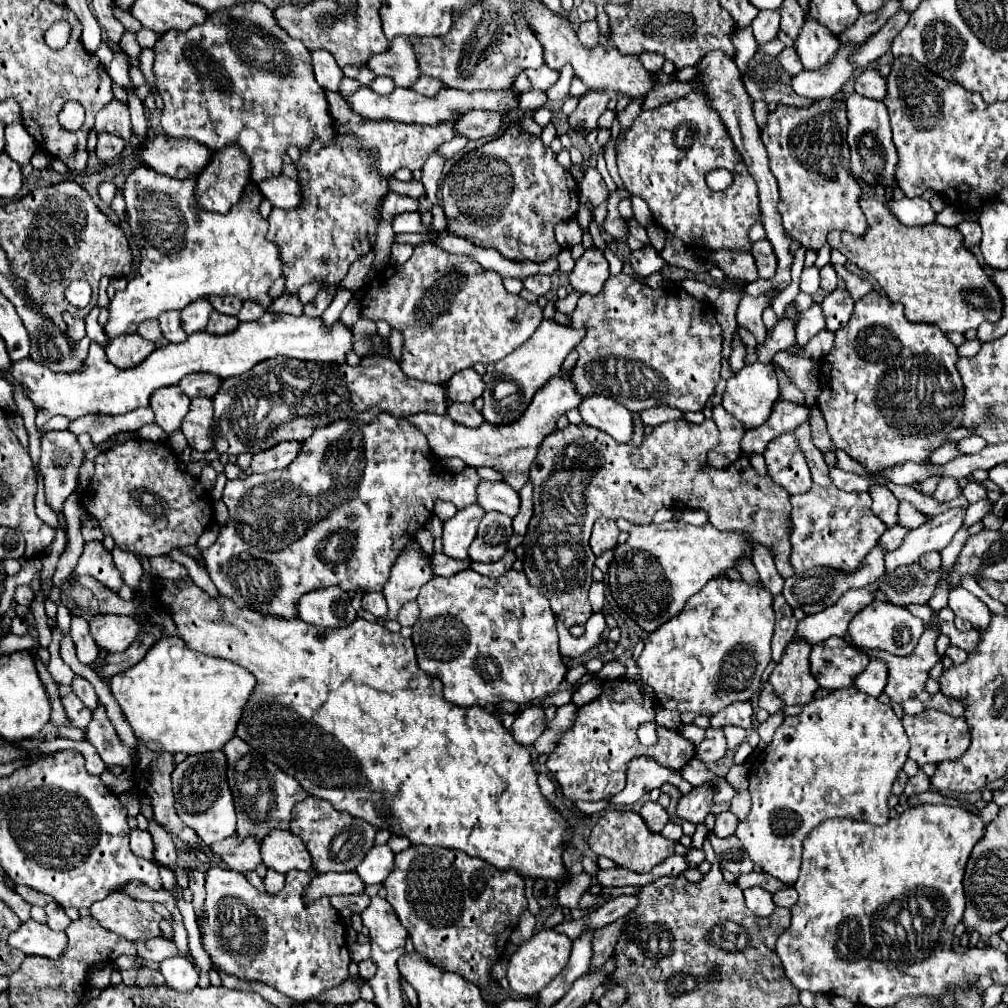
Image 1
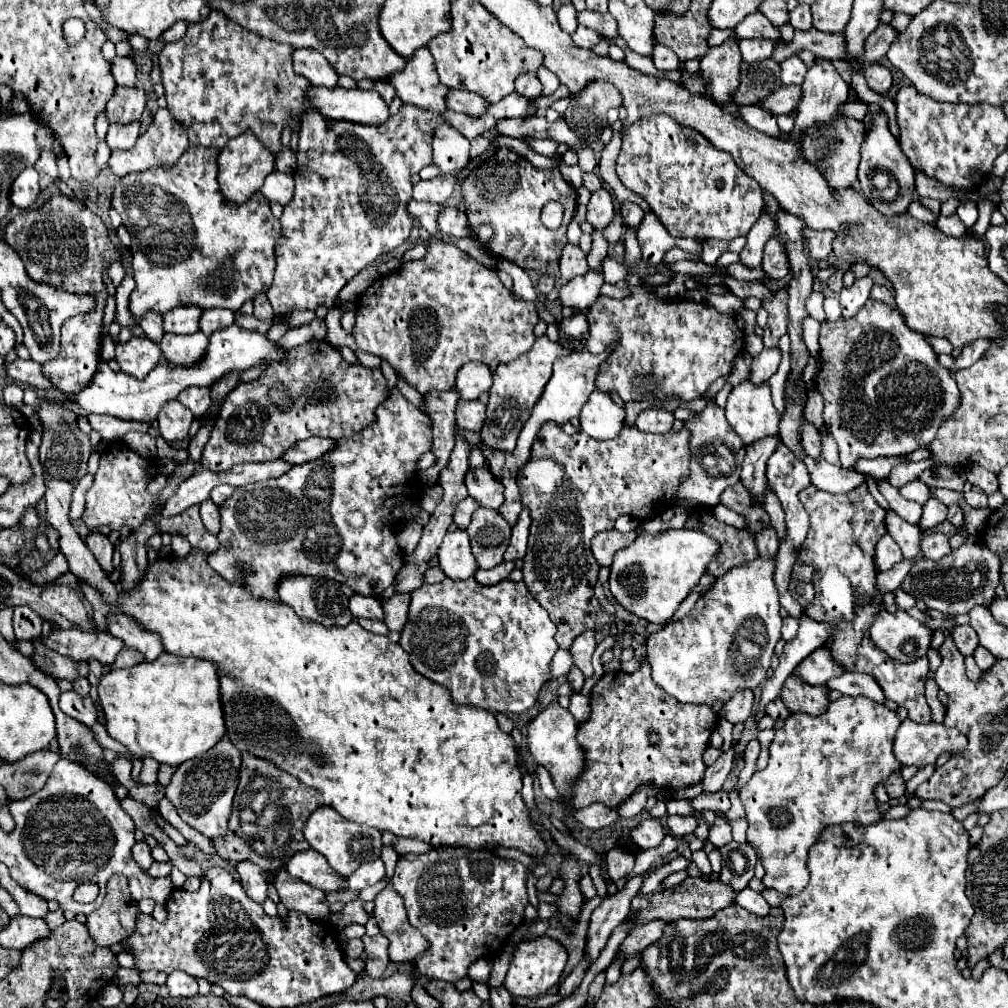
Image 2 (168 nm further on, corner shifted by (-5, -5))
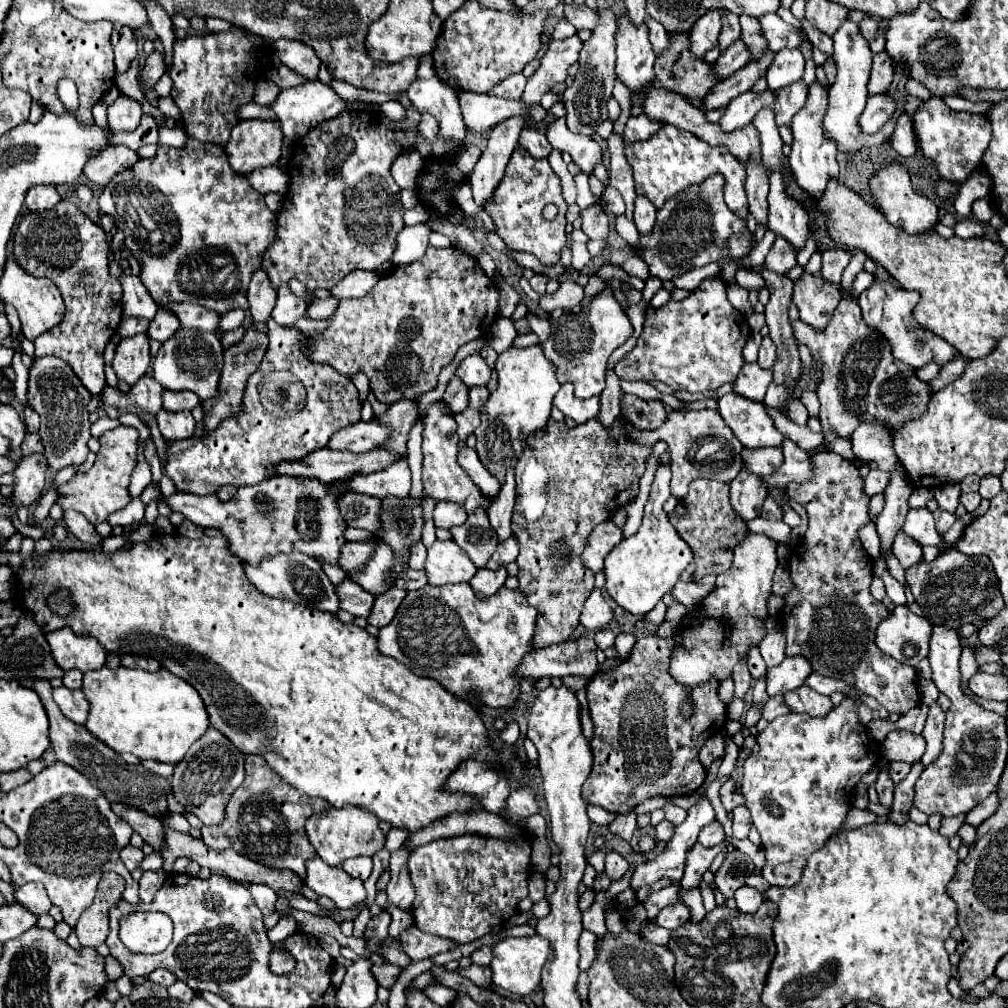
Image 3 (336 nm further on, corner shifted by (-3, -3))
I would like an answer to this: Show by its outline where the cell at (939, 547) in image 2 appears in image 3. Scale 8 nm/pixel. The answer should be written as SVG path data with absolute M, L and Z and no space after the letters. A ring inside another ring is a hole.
M936 509L936 511L934 511L934 519L936 519L936 529L938 529L938 533L946 533L946 531L954 525L956 515L952 515L952 513L944 511L944 509Z

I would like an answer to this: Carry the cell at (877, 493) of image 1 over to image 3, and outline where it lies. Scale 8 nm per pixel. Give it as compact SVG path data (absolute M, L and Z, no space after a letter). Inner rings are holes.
M902 531L894 539L892 553L894 553L894 557L900 561L900 565L904 569L910 567L910 565L916 565L918 561L922 561L922 547Z

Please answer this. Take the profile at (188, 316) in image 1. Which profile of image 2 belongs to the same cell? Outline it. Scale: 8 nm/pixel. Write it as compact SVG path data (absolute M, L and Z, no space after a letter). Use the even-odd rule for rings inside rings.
M174 307L174 311L168 311L162 317L164 333L176 333L176 335L196 333L200 313L202 313L200 307Z

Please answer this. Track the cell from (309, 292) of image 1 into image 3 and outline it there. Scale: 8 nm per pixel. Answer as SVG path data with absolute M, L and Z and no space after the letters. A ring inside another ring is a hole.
M284 287L280 289L282 297L278 297L276 301L276 307L272 311L272 319L278 323L278 325L294 325L298 319L302 319L306 315L306 309L308 309L308 303L300 297L296 297L290 287Z

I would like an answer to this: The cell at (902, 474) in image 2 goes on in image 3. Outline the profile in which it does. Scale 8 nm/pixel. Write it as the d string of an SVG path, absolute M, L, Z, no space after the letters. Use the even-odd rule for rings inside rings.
M870 471L868 475L866 475L866 481L864 481L864 489L866 489L866 493L872 497L872 495L876 495L876 493L882 493L884 489L886 489L886 483L888 483L888 471Z

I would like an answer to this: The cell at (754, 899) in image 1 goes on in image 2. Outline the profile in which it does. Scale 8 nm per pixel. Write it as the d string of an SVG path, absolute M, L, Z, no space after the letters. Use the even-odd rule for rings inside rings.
M744 889L736 895L734 899L740 907L744 907L746 911L754 913L754 915L760 915L760 917L766 917L768 911L770 911L770 905L764 901L764 897L758 893L758 891L752 891L752 889Z

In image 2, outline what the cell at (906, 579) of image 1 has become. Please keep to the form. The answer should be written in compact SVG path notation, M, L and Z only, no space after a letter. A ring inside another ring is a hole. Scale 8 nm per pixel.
M968 537L966 543L952 551L950 555L942 557L940 561L920 559L914 565L902 583L902 589L912 597L918 597L926 603L926 607L940 611L944 617L956 617L960 613L970 613L972 607L984 605L988 607L994 599L994 589L998 587L998 569L1000 559L994 551L984 547L984 543ZM914 579L914 581L908 581Z

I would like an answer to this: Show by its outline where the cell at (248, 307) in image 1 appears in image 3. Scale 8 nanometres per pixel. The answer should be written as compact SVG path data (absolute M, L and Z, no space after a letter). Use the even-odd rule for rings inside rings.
M258 269L248 285L248 303L250 303L250 315L256 323L266 323L272 309L274 309L274 303L276 303L276 291L272 289L270 281L268 281L268 275Z

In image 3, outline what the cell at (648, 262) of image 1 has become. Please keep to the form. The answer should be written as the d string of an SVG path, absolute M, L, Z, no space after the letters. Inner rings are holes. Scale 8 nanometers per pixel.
M636 197L636 207L634 207L634 223L638 227L638 233L642 237L650 237L656 221L656 209L650 205L646 197Z

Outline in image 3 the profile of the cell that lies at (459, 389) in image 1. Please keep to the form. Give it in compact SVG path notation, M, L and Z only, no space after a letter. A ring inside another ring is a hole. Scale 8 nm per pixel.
M478 353L462 359L462 363L456 369L456 377L460 377L468 389L478 387L478 385L486 385L490 381L490 375L492 375L492 369Z

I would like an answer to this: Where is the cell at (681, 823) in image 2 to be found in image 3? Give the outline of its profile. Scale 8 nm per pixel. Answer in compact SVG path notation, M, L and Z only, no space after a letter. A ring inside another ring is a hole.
M662 821L656 825L656 839L658 841L668 841L674 835L674 825L670 821Z

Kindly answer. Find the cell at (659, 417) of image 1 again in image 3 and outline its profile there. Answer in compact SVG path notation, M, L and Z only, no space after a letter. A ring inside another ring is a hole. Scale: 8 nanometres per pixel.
M624 395L622 413L632 419L638 429L658 429L666 421L666 409L662 401L644 401L634 395Z

